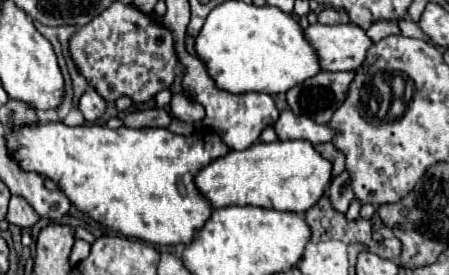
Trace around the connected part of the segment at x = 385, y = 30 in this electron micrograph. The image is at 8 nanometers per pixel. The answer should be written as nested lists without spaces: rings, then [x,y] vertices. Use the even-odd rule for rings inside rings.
[[[377,21],[367,29],[367,33],[377,43],[377,41],[389,37],[389,35],[399,35],[401,31],[399,31],[399,25],[395,21]]]

